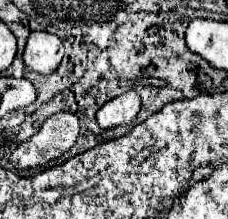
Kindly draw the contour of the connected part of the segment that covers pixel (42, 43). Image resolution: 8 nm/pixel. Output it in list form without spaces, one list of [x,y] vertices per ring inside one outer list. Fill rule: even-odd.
[[[31,32],[23,60],[25,64],[39,74],[53,74],[63,58],[63,42],[49,32]]]

